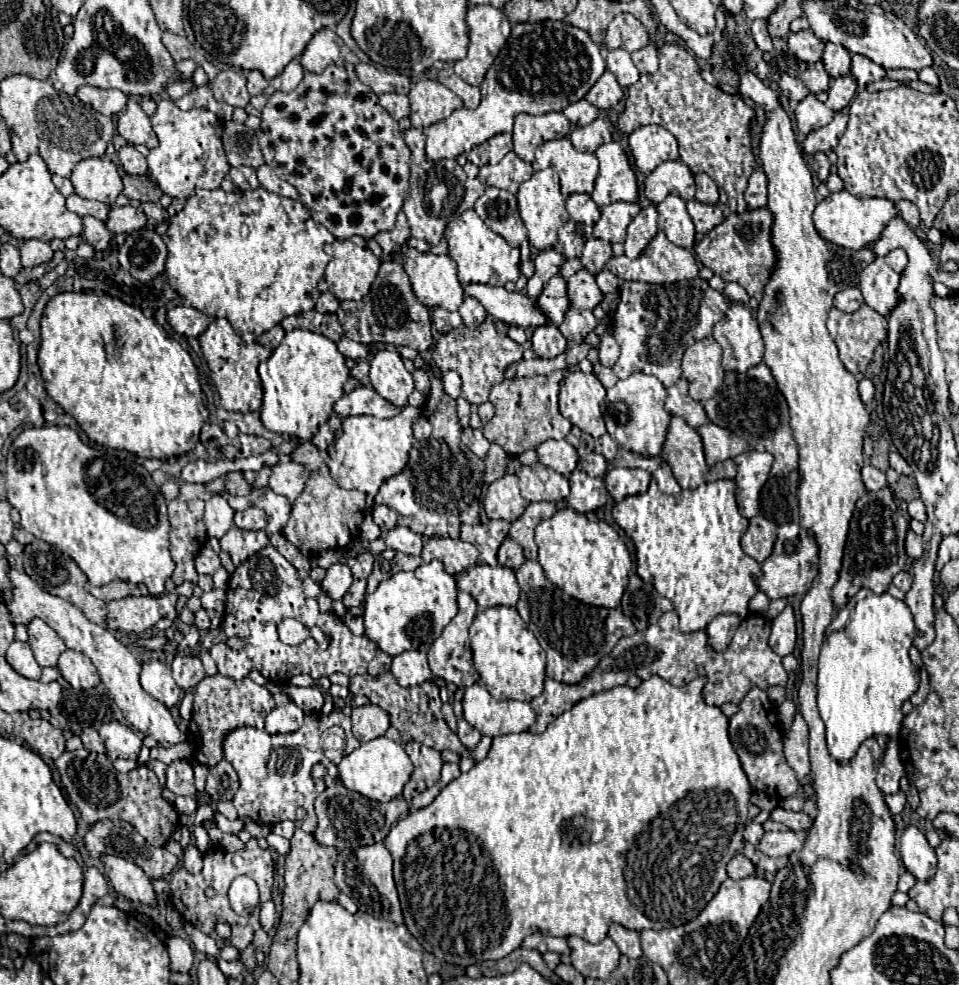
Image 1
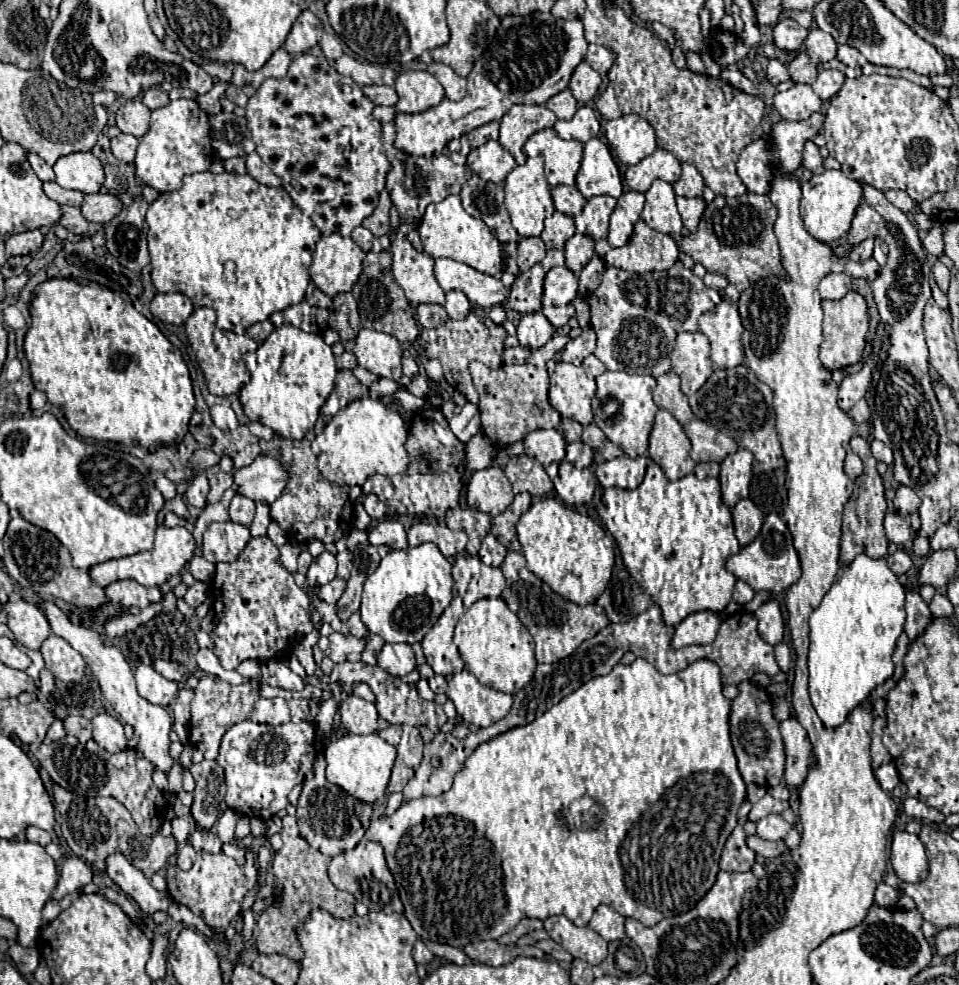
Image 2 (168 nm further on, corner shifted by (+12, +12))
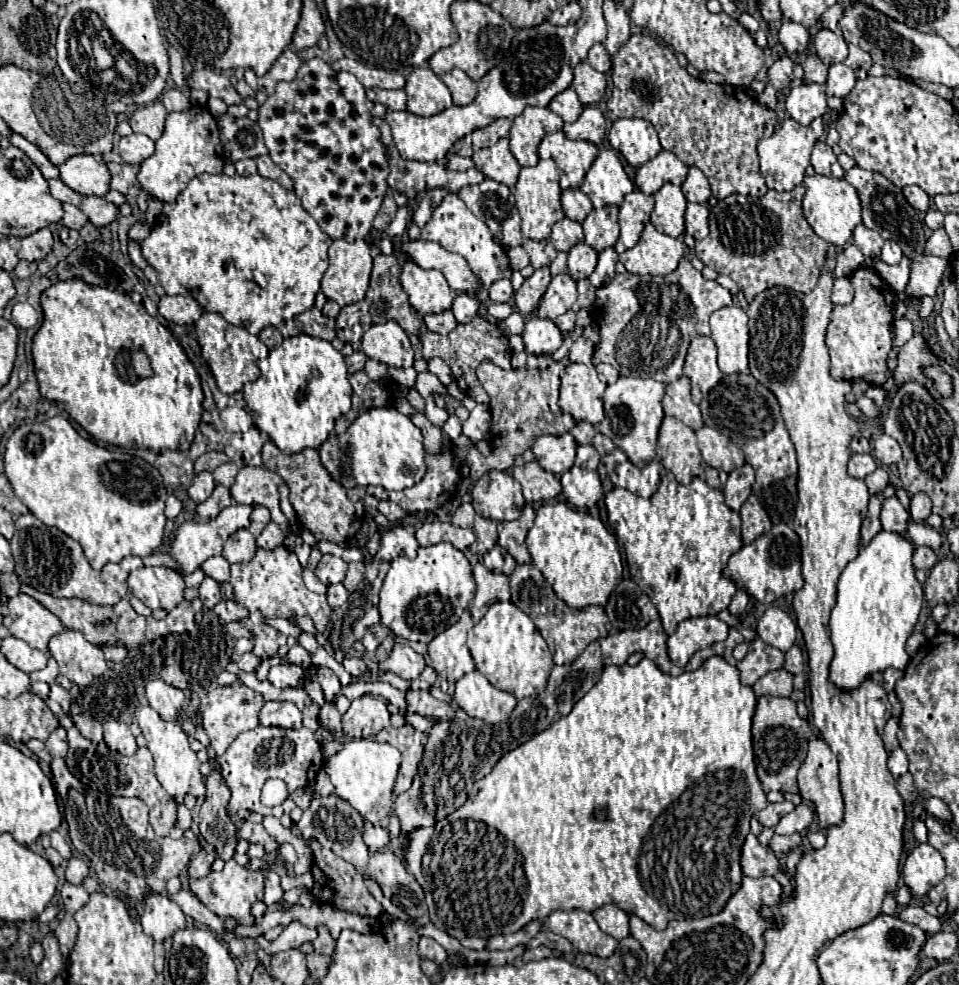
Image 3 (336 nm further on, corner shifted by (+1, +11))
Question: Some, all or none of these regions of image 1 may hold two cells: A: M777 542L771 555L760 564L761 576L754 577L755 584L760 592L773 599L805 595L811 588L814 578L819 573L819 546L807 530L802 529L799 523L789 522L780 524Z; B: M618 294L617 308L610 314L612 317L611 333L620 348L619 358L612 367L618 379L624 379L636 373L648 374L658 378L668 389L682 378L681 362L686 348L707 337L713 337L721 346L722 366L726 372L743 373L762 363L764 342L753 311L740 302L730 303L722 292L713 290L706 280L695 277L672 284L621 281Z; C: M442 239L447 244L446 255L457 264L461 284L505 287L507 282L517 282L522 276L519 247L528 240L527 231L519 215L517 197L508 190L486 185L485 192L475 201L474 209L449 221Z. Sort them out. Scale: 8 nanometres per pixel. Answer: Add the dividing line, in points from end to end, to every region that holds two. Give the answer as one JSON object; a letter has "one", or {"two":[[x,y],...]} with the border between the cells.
{"A":"one","B":{"two":[[730,303],[724,314],[712,326],[712,336]]},"C":{"two":[[474,209],[474,212],[491,229],[518,249]]}}

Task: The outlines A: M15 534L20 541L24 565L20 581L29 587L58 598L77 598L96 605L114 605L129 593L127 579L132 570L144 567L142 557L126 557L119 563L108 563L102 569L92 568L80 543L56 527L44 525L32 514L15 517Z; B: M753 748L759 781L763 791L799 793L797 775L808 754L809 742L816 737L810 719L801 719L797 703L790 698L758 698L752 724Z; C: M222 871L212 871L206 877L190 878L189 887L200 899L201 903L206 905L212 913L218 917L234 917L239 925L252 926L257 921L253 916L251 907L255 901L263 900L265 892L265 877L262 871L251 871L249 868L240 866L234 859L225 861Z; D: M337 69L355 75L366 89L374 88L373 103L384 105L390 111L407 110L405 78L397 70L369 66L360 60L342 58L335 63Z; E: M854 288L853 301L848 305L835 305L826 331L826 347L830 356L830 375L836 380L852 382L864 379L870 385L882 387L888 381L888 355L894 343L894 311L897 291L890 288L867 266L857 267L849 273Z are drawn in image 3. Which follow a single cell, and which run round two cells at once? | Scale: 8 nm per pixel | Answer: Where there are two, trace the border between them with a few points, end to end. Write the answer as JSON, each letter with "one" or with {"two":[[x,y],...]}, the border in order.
{"A":"one","B":"one","C":"one","D":{"two":[[374,88],[389,89],[403,88]]},"E":"one"}

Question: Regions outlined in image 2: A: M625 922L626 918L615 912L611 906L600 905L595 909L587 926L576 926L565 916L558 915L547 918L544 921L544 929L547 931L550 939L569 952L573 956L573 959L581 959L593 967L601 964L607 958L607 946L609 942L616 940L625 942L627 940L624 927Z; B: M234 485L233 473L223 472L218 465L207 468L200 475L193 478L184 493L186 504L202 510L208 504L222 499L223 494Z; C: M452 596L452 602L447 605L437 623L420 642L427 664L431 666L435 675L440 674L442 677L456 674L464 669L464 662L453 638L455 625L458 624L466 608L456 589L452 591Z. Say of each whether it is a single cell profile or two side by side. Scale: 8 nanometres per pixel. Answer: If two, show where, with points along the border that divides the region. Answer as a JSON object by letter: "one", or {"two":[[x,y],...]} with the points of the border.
{"A":{"two":[[587,925],[598,933],[608,942]]},"B":{"two":[[204,472],[209,484],[206,496],[208,503]]},"C":"one"}

